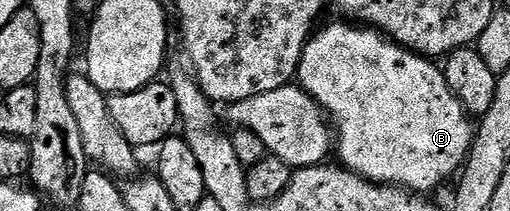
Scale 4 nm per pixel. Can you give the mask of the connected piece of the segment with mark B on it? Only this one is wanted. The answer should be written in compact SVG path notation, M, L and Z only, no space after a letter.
M342 23L320 27L308 39L299 63L298 87L305 89L329 117L337 137L338 163L342 167L375 184L406 188L416 194L431 194L427 192L441 187L467 163L471 143L475 140L472 117L447 85L444 69L435 65L438 63L418 52L410 52L370 26Z

